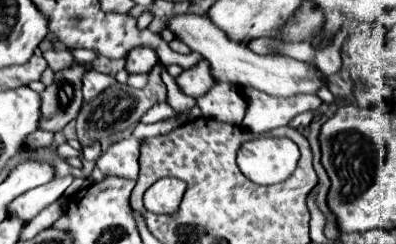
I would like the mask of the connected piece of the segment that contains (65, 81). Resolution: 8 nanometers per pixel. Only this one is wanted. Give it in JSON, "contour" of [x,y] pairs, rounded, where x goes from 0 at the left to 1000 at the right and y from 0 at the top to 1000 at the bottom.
{"contour":[[[184,250],[169,283],[139,299],[139,332],[104,381],[104,529],[149,537],[184,496],[205,447],[210,307],[220,275]]]}

